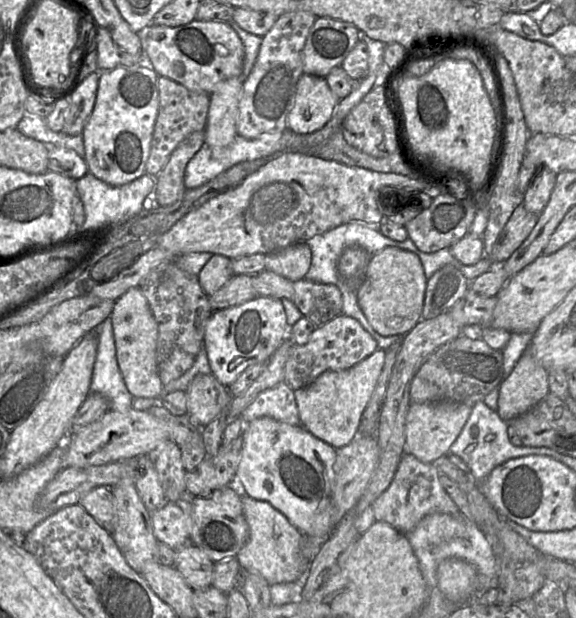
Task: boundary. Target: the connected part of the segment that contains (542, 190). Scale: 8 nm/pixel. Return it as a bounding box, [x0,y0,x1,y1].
[523,167,557,214]

